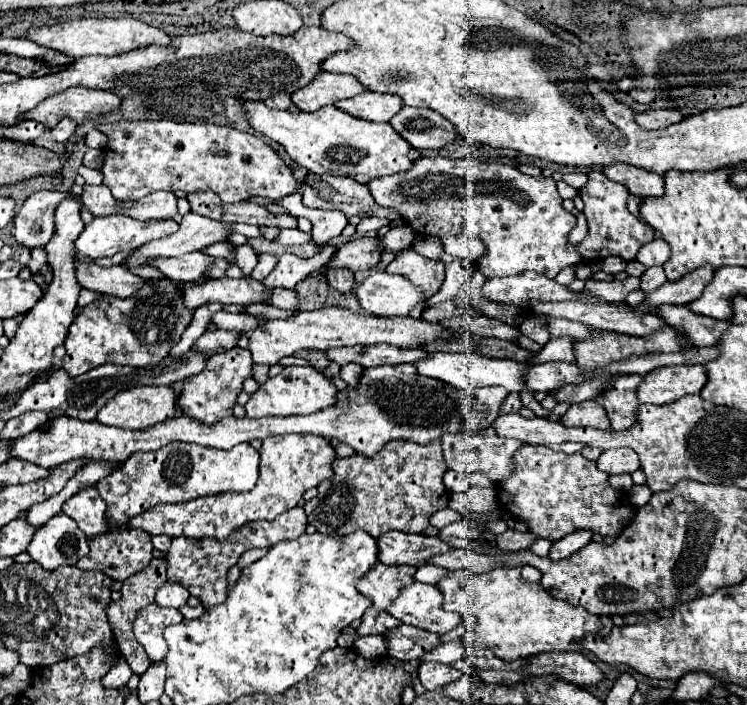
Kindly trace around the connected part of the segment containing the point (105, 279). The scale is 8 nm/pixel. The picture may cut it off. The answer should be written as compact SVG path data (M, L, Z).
M83 261L75 273L81 287L115 297L131 297L147 283L147 279L133 275L129 269L121 265L103 269L93 261Z

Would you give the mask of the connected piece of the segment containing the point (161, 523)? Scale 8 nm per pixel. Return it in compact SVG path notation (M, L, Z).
M277 435L273 439L265 439L259 465L259 481L247 493L221 493L211 497L201 497L195 501L179 503L179 505L157 505L149 511L137 515L137 519L129 521L129 527L145 529L151 535L167 535L167 533L195 533L187 535L191 539L213 537L225 539L239 527L257 519L275 519L281 513L297 507L303 499L303 493L311 487L317 487L321 481L333 475L331 463L335 461L335 451L327 439L317 435Z

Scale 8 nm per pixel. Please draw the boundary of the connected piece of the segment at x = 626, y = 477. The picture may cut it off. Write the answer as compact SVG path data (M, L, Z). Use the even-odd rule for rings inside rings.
M629 474L611 475L609 482L615 491L629 491L634 485L633 480Z

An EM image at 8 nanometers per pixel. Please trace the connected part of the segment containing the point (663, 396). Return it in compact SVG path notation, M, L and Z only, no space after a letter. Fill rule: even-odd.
M675 365L659 367L643 377L639 385L639 401L653 405L667 405L685 395L699 393L707 383L703 365Z

